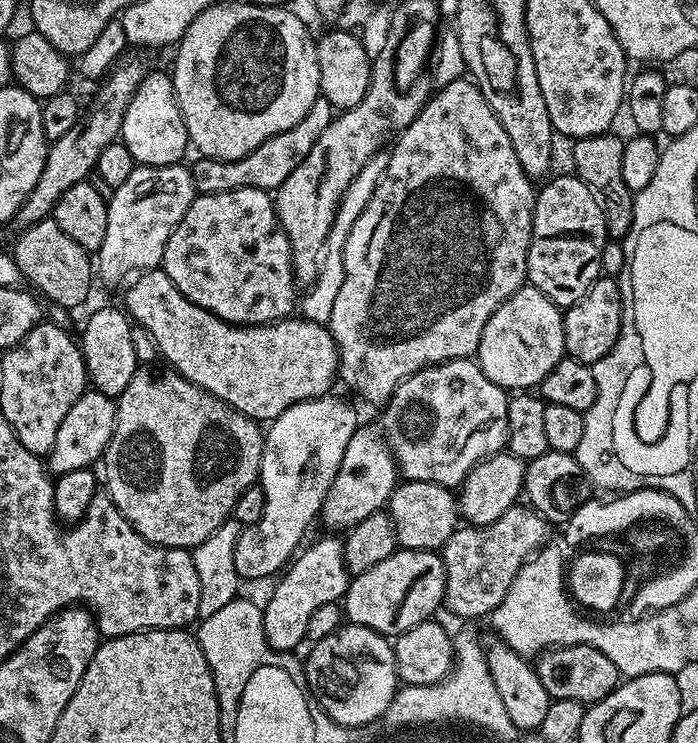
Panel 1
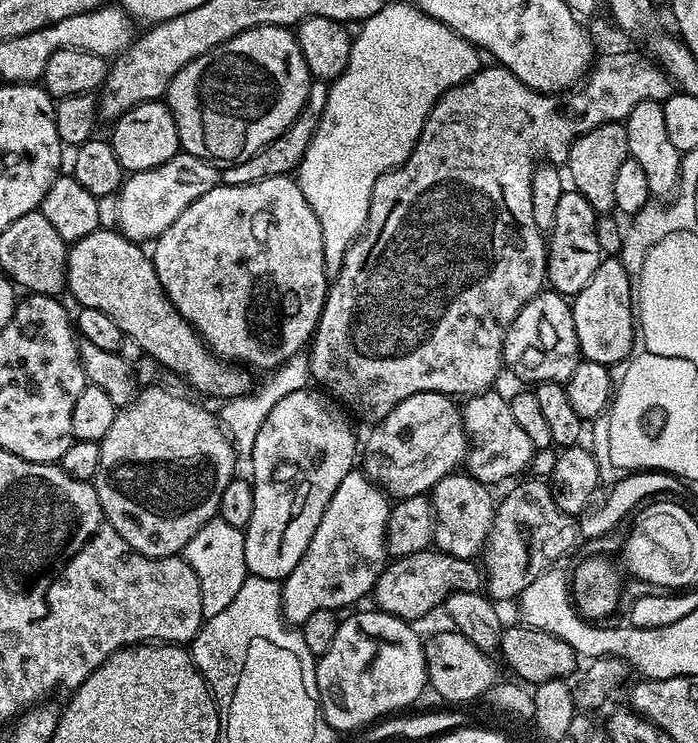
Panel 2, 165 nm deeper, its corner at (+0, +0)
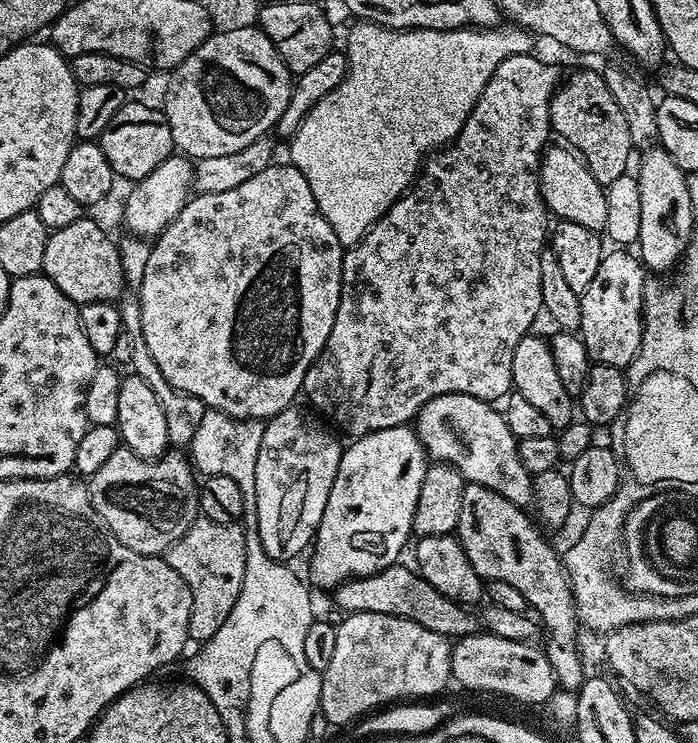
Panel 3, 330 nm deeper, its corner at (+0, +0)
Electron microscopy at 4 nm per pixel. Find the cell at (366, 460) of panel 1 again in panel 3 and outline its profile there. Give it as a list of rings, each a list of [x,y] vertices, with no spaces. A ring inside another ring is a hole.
[[[442,394],[421,406],[414,427],[429,457],[457,468],[467,483],[486,486],[519,508],[527,509],[533,503],[534,477],[526,470],[516,435],[506,426],[499,407],[470,394]]]

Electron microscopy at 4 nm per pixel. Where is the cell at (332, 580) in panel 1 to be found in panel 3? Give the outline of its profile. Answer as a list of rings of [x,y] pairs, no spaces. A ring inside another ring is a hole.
[[[401,426],[357,436],[352,445],[340,453],[338,474],[334,486],[330,486],[330,498],[326,498],[326,510],[311,545],[312,565],[308,568],[307,579],[320,588],[335,590],[347,580],[359,576],[373,576],[401,559],[400,551],[413,539],[412,523],[414,506],[418,506],[418,490],[422,490],[424,475],[430,463],[422,442],[416,437],[415,427]]]

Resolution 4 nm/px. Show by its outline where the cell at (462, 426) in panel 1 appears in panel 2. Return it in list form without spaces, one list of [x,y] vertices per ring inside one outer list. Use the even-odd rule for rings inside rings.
[[[496,390],[467,397],[462,404],[462,415],[464,431],[467,432],[470,441],[466,457],[467,475],[483,484],[497,486],[496,484],[502,483],[503,480],[511,481],[529,471],[534,449],[530,437],[519,428],[514,414],[510,414],[510,406],[505,397],[500,397]]]

